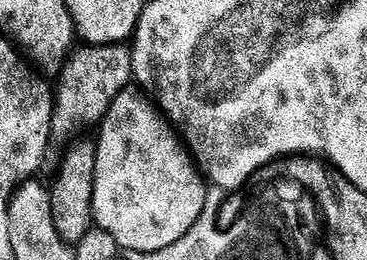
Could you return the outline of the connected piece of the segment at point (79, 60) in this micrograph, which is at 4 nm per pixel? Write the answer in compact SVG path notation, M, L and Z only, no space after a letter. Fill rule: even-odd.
M125 44L79 48L56 85L57 124L62 126L78 125L81 121L101 122L112 103L131 84L133 76L134 54L128 51ZM122 61L126 61L126 69L118 69Z

